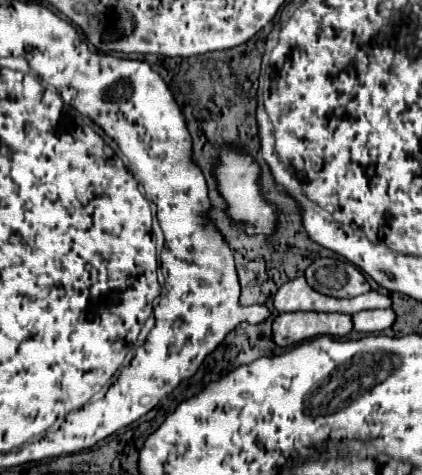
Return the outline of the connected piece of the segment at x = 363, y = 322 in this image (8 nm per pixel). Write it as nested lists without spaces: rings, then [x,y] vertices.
[[[372,309],[372,311],[360,311],[354,317],[354,327],[360,333],[378,333],[394,325],[396,313],[392,309]]]

